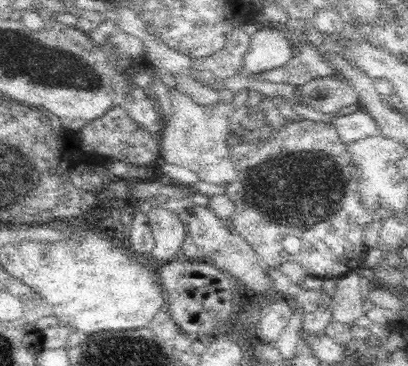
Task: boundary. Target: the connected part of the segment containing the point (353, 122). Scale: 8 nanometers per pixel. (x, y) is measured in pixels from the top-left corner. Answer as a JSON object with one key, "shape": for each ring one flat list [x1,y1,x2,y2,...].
{"shape":[[364,109,348,116,337,114,333,116,331,124,337,127,337,132,346,145,357,140,381,135,375,120]]}

